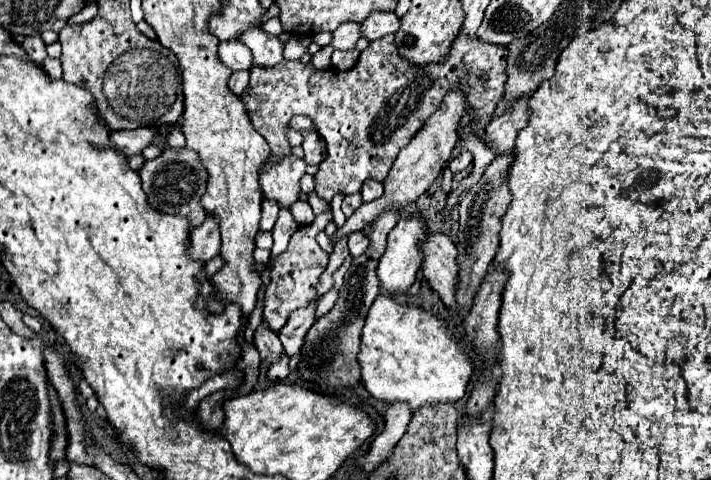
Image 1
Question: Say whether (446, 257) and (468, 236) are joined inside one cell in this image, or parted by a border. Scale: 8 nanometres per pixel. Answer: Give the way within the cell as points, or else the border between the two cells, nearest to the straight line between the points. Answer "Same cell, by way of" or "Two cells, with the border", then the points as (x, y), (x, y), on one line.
Two cells, with the border (455, 244), (457, 246), (458, 251), (457, 261), (459, 264), (460, 277), (460, 283), (457, 285), (456, 292), (456, 300), (458, 303), (456, 312)

